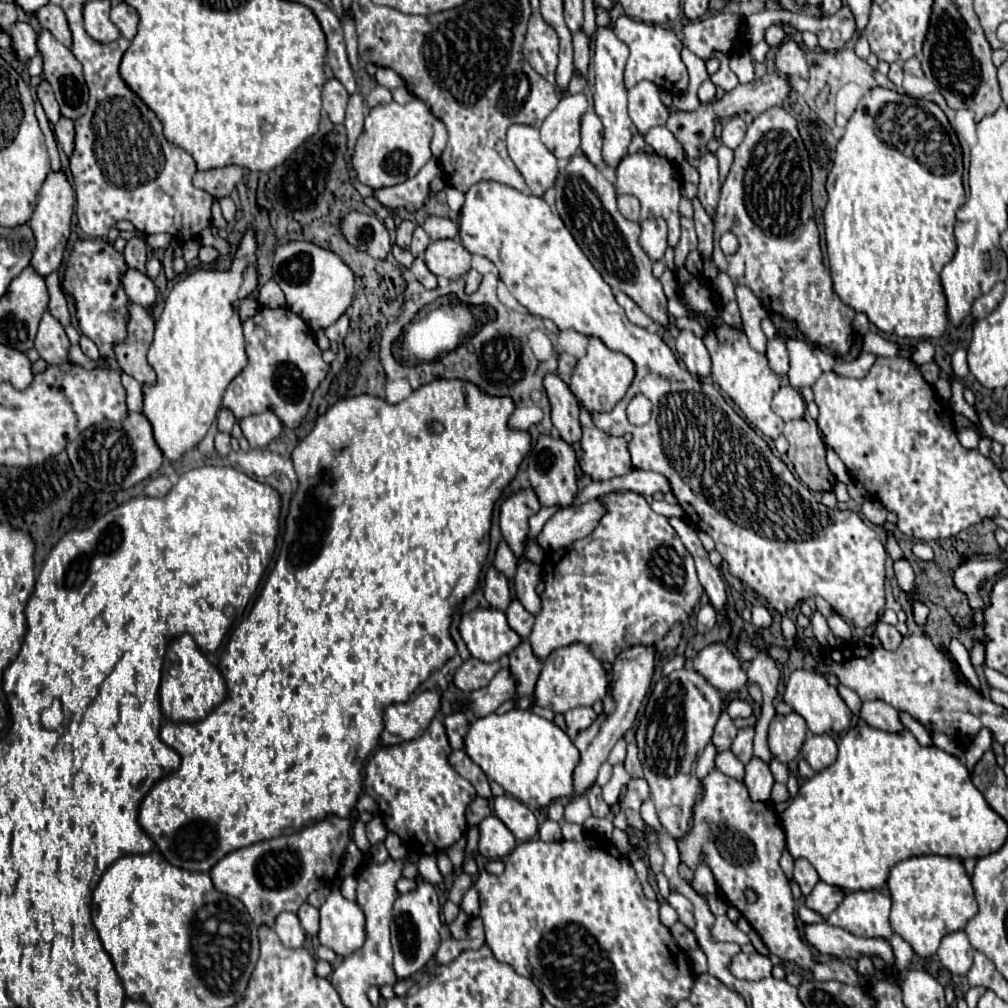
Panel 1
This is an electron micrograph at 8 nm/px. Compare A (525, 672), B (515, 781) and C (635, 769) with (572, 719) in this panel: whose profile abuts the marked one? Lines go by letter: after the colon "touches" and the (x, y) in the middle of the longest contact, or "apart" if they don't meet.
A: apart
B: touches (567, 734)
C: apart

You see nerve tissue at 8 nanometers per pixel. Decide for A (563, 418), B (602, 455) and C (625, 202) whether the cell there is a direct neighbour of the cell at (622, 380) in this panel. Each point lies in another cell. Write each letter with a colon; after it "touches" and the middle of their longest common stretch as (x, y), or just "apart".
A: touches (573, 393)
B: touches (586, 409)
C: apart

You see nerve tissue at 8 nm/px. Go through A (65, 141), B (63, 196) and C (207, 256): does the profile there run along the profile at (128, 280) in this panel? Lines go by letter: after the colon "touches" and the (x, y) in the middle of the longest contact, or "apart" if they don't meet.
A: apart
B: apart
C: apart

